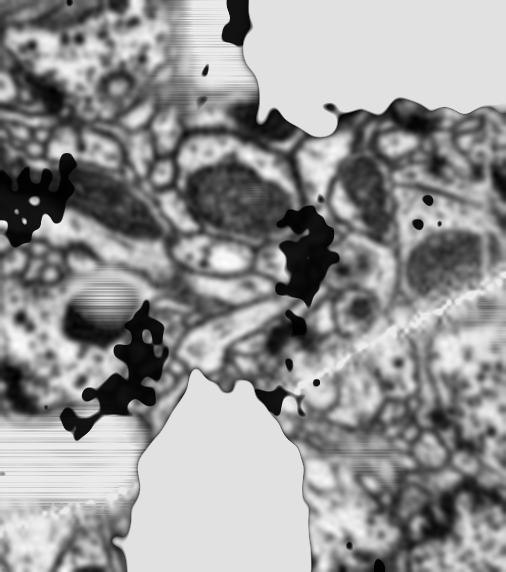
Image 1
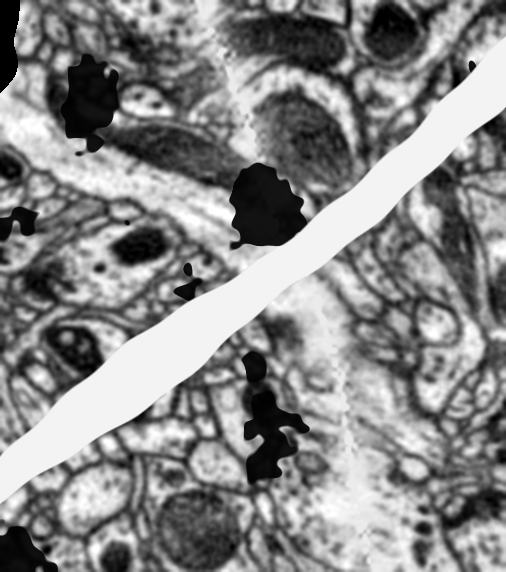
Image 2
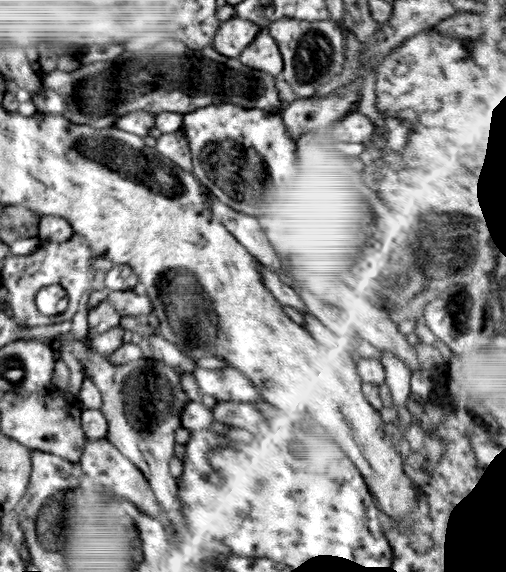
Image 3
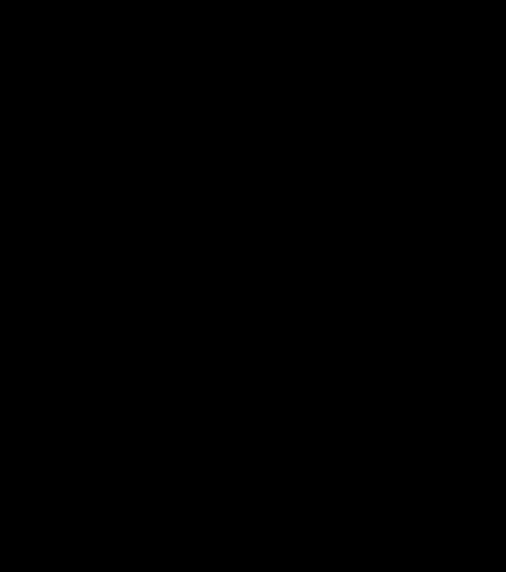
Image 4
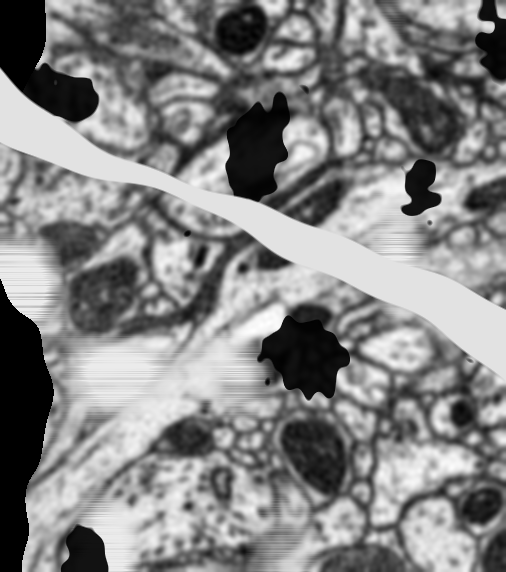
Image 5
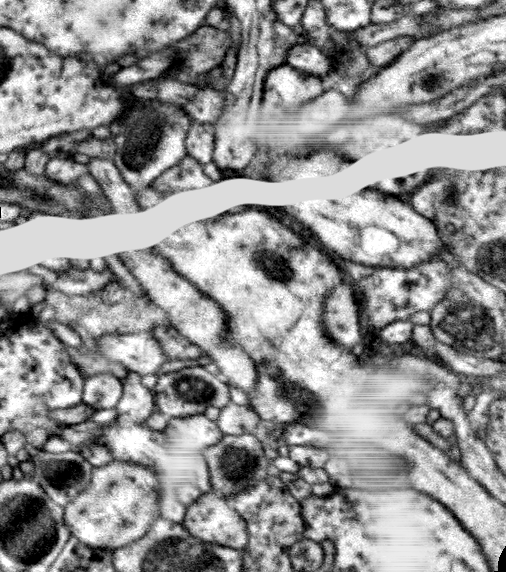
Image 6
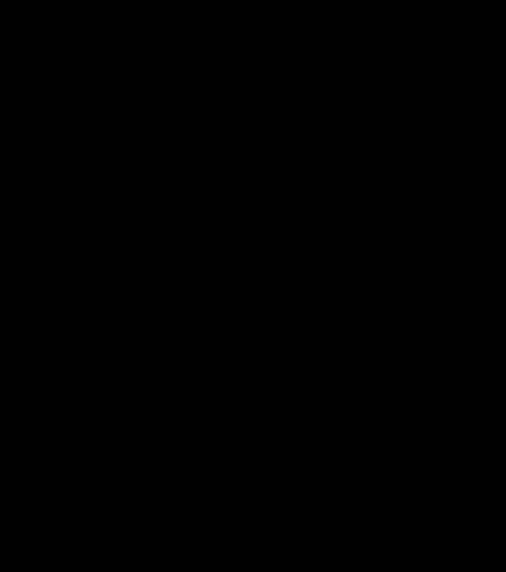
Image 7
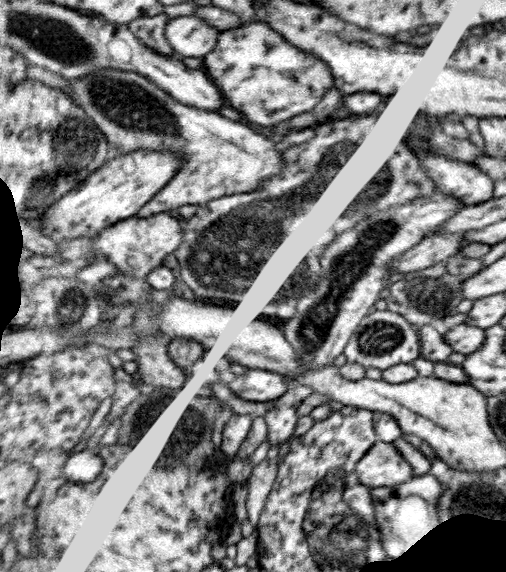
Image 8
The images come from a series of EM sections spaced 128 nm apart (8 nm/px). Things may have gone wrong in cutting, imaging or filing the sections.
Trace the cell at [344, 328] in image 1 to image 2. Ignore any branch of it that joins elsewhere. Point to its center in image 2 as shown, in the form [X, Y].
[437, 325]

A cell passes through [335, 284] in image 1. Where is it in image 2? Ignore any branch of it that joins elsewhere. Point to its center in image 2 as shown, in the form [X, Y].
[443, 368]

